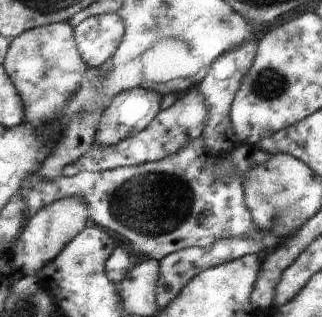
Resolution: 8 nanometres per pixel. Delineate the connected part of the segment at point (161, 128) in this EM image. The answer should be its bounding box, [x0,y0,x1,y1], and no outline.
[63,87,210,177]

